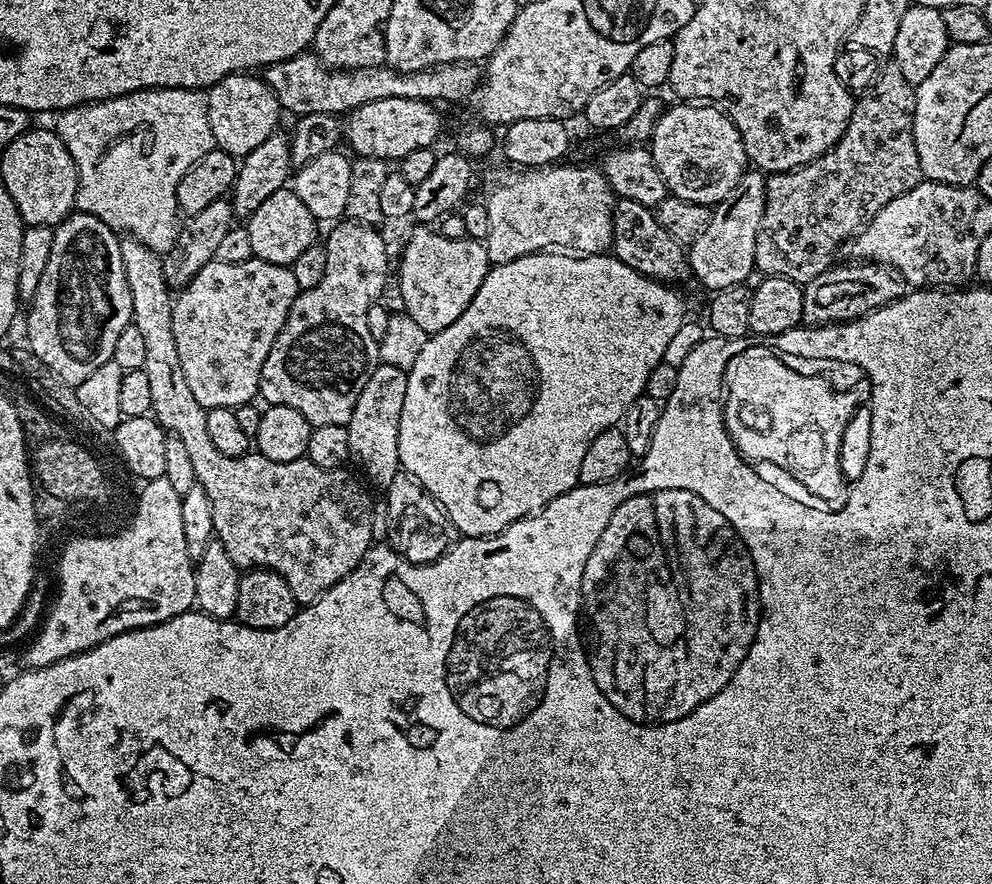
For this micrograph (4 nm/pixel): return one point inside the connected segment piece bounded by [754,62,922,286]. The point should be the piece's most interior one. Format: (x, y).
(808, 211)

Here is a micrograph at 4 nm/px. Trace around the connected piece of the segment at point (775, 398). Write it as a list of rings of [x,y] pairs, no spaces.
[[[741,347],[740,352],[730,358],[730,362],[724,364],[724,425],[730,434],[732,443],[741,456],[749,461],[757,462],[761,460],[764,464],[773,464],[776,468],[781,468],[784,472],[789,472],[806,491],[812,496],[817,496],[819,503],[824,506],[839,506],[848,499],[849,481],[844,481],[844,468],[840,465],[840,447],[844,444],[844,431],[848,428],[848,423],[852,420],[852,415],[856,412],[856,407],[863,402],[864,396],[856,388],[848,388],[845,392],[839,392],[838,389],[832,388],[828,380],[823,380],[820,376],[807,376],[804,372],[795,372],[788,364],[783,364],[776,356],[771,356],[764,348]]]

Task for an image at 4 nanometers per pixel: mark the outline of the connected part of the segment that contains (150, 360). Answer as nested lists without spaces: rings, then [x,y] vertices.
[[[131,238],[121,239],[120,253],[126,270],[126,286],[130,286],[131,324],[138,326],[146,345],[143,370],[150,381],[151,415],[164,427],[165,433],[181,439],[186,446],[196,482],[202,486],[202,490],[206,490],[206,498],[210,498],[215,539],[226,546],[226,554],[230,554],[230,562],[234,562],[237,568],[269,568],[271,572],[286,578],[286,586],[290,586],[290,594],[294,594],[297,605],[314,603],[330,590],[330,586],[342,582],[350,570],[358,567],[372,547],[374,541],[370,518],[373,497],[368,497],[367,490],[344,468],[314,466],[314,462],[306,458],[294,462],[274,462],[255,450],[249,450],[244,456],[222,454],[222,450],[210,442],[210,434],[206,434],[206,409],[198,406],[186,382],[186,374],[182,374],[182,362],[178,362],[178,345],[174,342],[172,329],[174,296],[165,282],[163,259],[142,242]]]

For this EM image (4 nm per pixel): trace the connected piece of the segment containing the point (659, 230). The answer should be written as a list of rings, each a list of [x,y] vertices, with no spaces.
[[[617,199],[612,209],[611,255],[624,264],[630,265],[644,276],[661,282],[676,282],[689,271],[685,245],[679,244],[670,234],[666,234],[662,222],[658,222],[655,211],[642,202]]]

